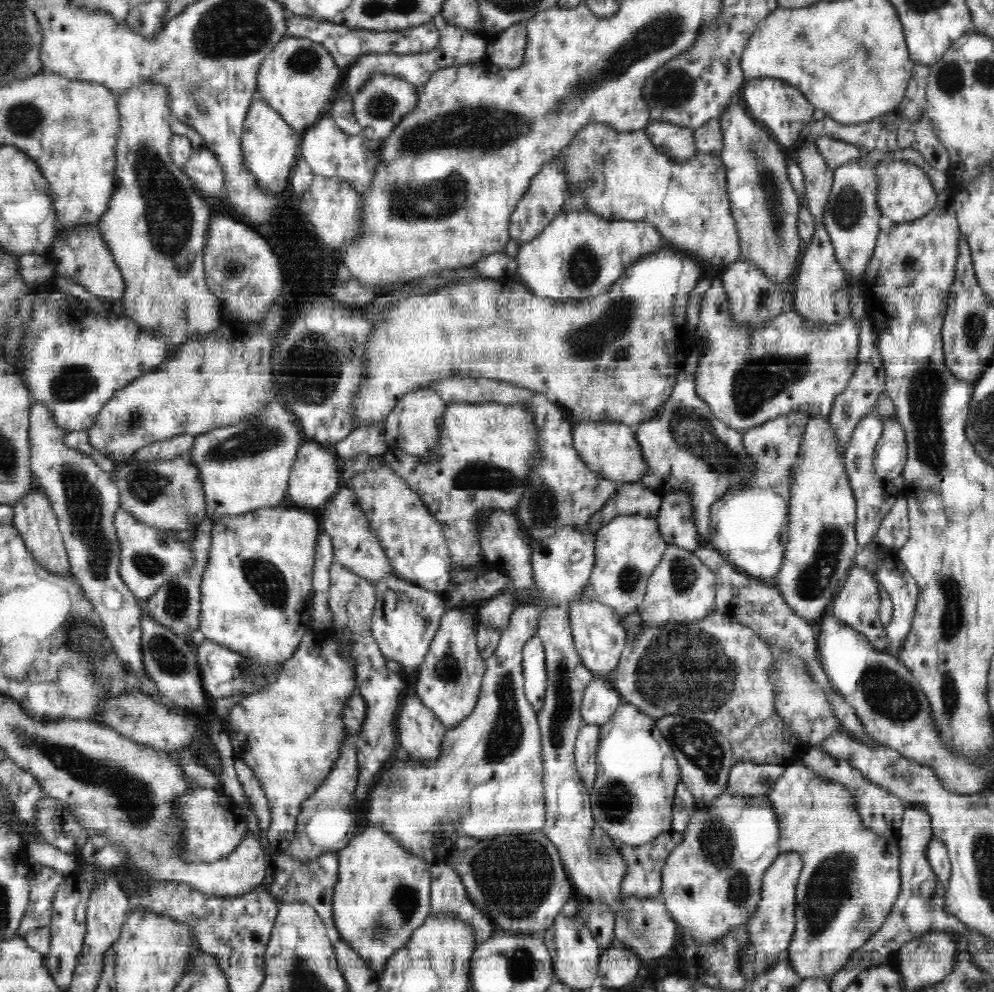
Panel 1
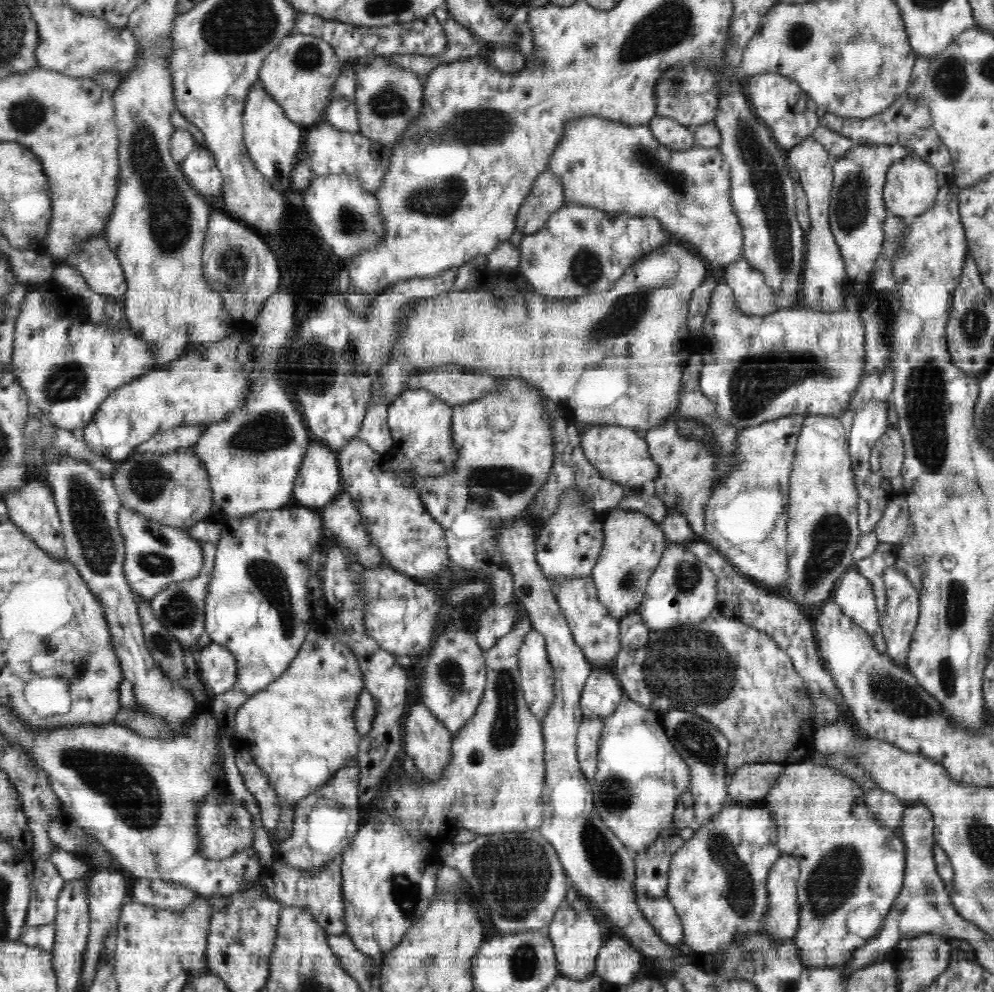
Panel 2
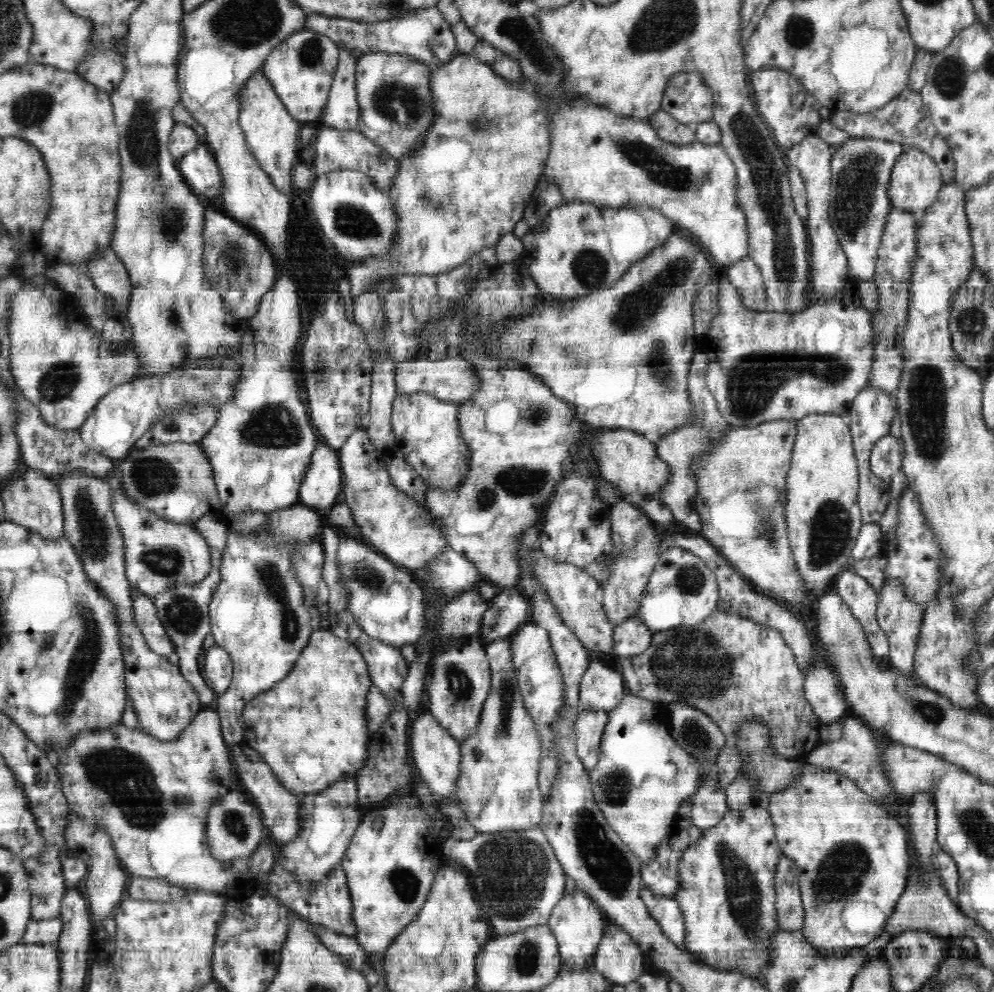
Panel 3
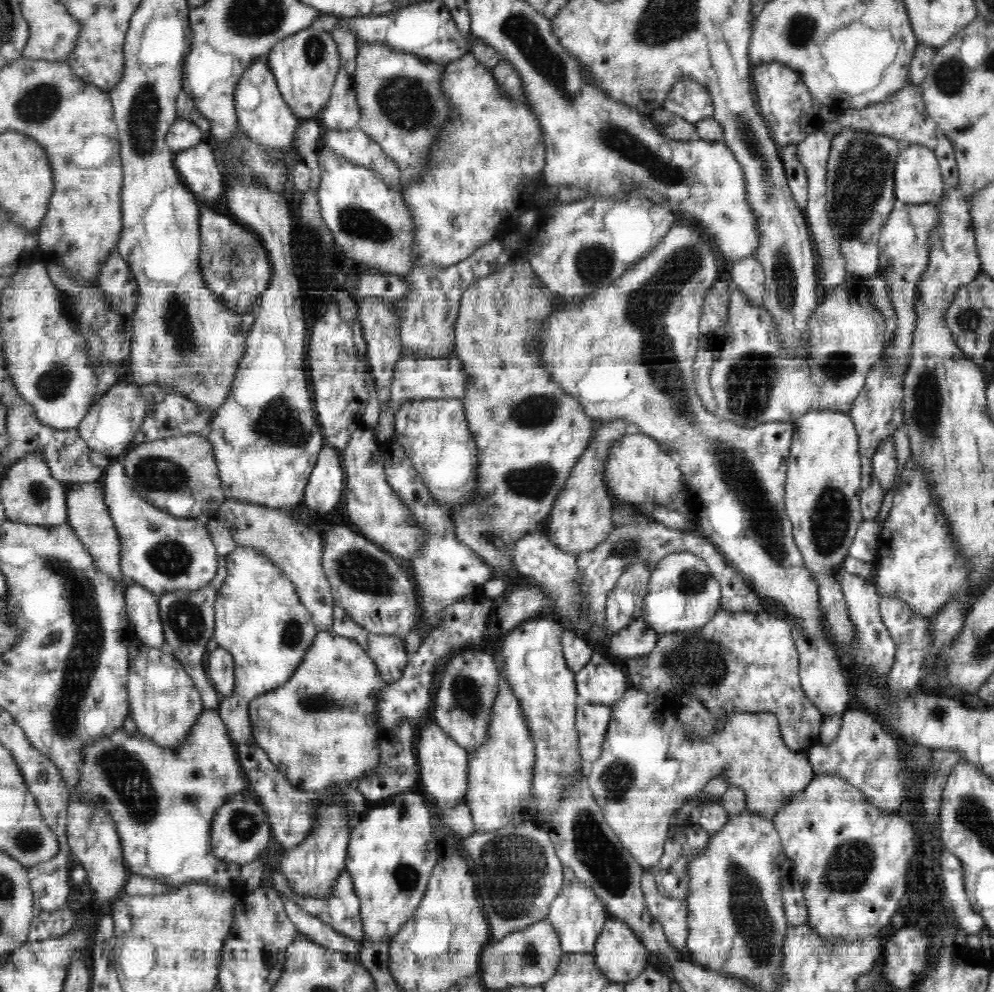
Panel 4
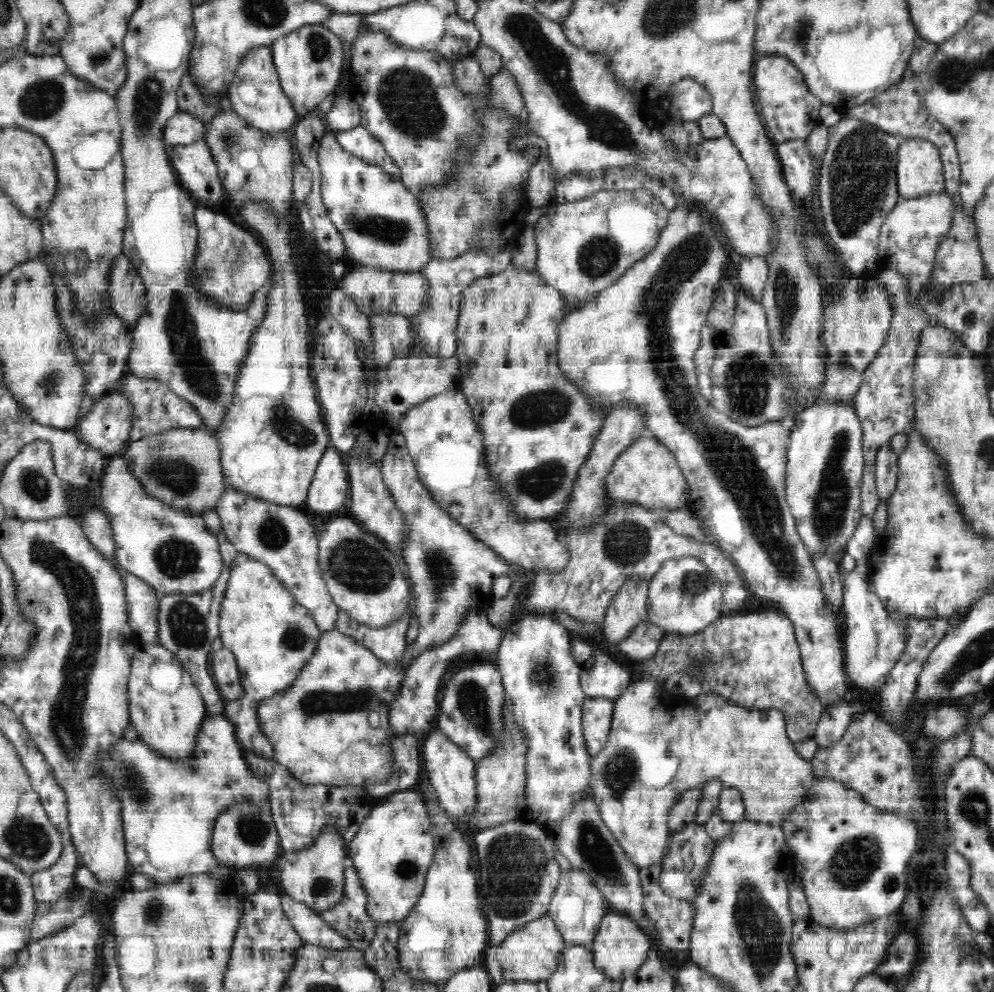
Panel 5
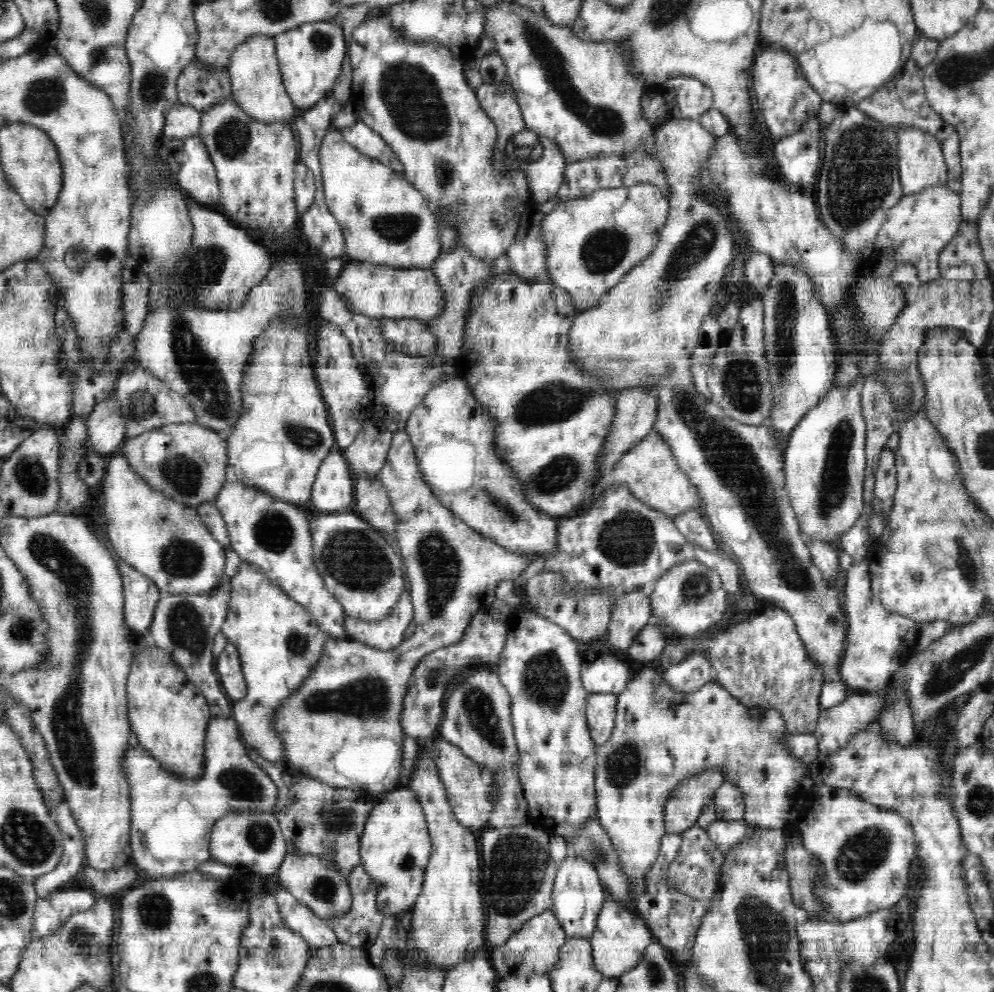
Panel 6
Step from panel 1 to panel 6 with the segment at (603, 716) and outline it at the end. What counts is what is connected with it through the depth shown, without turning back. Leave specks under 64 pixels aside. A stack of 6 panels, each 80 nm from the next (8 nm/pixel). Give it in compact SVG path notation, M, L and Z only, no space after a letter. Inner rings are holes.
M587 651L582 657L581 682L589 694L620 694L631 682L630 668L614 656Z

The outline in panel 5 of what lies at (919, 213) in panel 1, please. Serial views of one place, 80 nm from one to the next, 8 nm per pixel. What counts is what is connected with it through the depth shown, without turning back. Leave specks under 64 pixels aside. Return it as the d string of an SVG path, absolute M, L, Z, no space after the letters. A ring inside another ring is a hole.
M902 138L897 156L897 185L902 199L943 192L945 180L938 149L922 138Z

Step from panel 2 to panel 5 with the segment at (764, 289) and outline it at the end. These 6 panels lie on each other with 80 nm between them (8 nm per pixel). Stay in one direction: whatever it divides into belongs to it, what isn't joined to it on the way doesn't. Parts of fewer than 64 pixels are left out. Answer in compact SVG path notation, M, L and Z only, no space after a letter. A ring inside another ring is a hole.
M764 256L741 257L734 282L756 302L762 300L767 278L768 265Z

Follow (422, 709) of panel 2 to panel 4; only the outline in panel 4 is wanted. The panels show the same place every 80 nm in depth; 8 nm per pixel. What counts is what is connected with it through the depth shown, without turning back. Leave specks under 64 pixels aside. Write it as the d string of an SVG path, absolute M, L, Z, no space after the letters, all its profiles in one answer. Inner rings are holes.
M430 718L417 737L416 750L419 777L422 779L425 790L436 799L438 811L452 808L460 803L465 804L467 793L467 770L469 767L469 752L462 748L453 738L450 738Z

